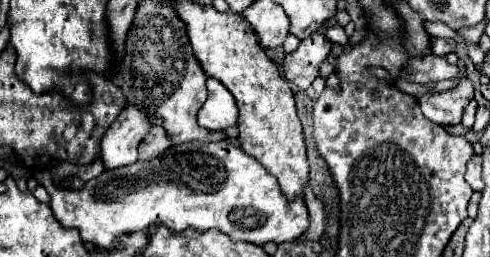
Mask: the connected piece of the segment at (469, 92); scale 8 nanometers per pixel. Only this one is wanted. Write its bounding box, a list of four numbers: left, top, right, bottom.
[419,79,473,127]

